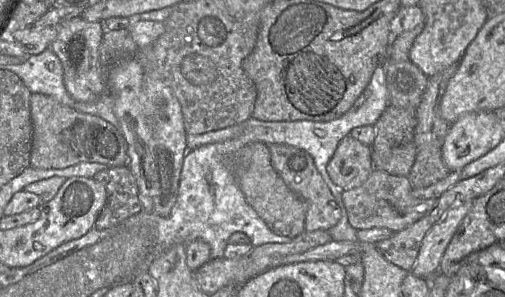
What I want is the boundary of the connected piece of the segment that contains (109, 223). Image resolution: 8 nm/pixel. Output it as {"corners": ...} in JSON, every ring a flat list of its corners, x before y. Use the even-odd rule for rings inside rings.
{"corners":[[127,166,107,168,95,174,93,179,106,190,106,203,94,228,114,227,143,210,136,180]]}

